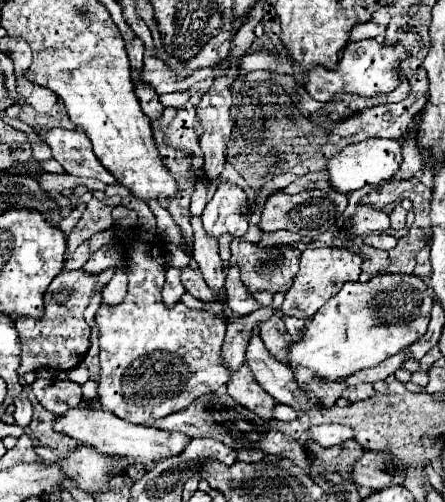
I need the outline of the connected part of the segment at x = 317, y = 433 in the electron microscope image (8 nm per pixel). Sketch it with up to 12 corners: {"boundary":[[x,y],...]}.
{"boundary":[[314,425],[306,437],[322,447],[354,439],[346,425]]}

